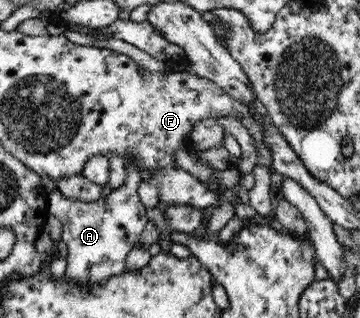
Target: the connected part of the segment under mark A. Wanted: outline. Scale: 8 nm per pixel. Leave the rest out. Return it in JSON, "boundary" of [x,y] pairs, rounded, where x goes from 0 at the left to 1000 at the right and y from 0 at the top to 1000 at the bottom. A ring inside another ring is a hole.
{"boundary":[[[364,525],[350,528],[350,579],[292,626],[206,632],[172,616],[161,597],[139,607],[133,670],[150,673],[172,698],[172,755],[189,774],[189,846],[178,868],[253,893],[347,849],[350,808],[386,764],[411,698],[406,648],[383,613],[383,582],[394,575],[389,544]]]}

